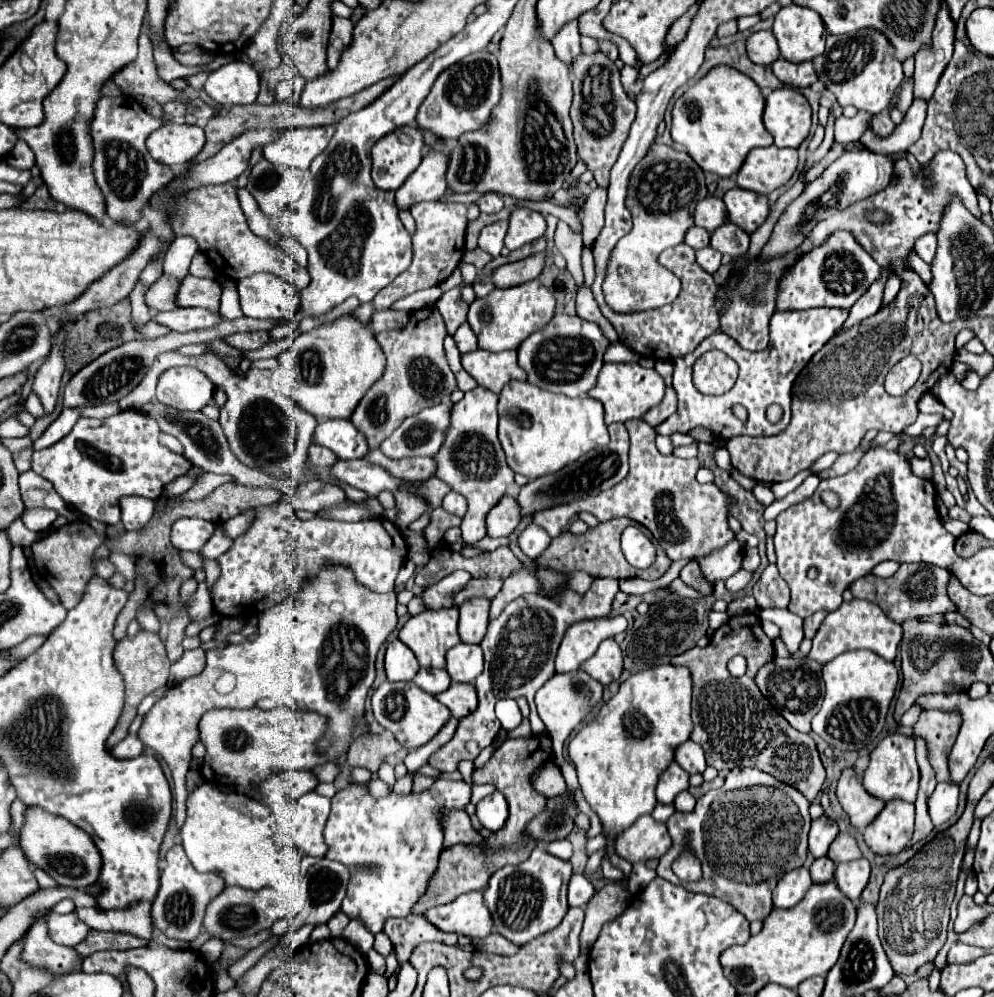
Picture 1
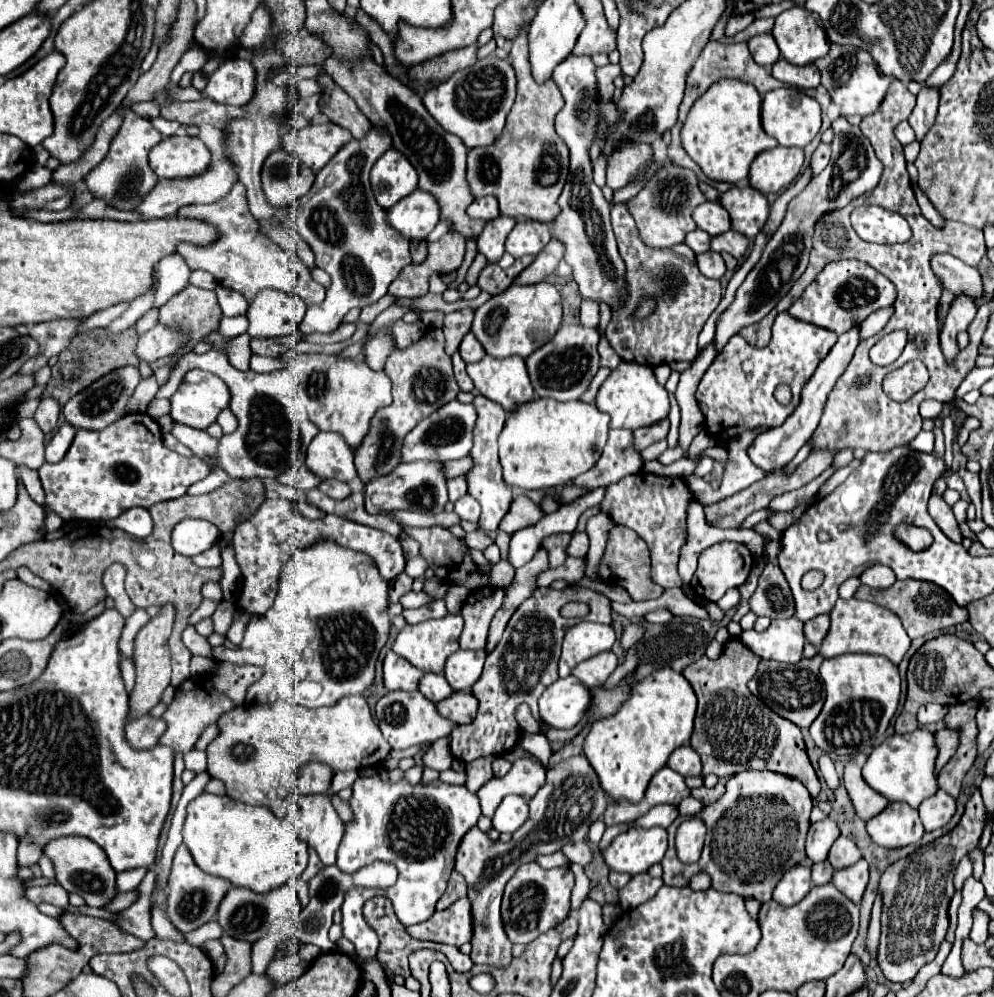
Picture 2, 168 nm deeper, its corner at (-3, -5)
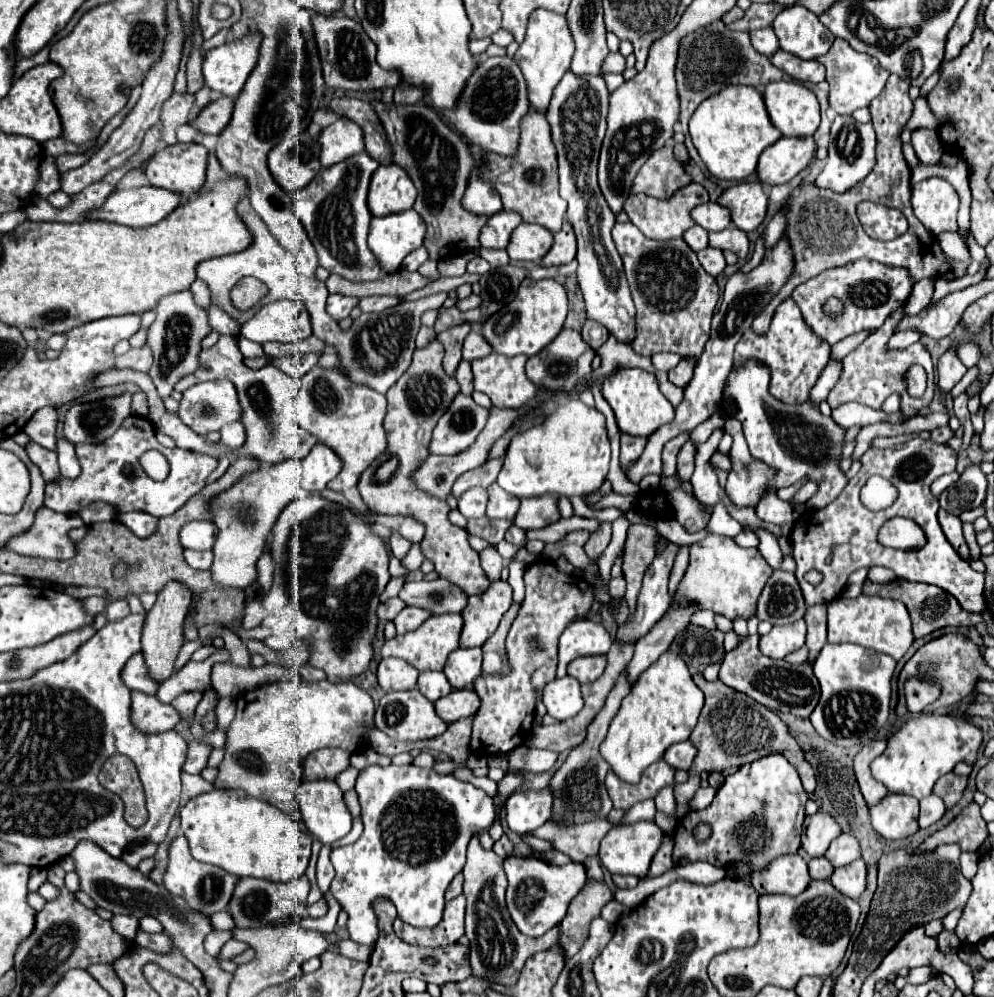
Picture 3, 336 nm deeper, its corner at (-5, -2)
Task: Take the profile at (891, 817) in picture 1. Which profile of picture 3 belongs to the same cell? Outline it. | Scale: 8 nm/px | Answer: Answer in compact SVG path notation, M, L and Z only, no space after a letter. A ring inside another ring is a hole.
M887 794L881 802L869 808L871 824L887 840L901 840L913 836L919 816L919 802L905 794Z

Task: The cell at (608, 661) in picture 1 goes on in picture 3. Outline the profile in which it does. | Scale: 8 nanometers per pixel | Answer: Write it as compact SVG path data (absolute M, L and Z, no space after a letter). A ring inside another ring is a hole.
M605 656L577 658L577 660L569 662L567 674L577 678L581 684L587 684L587 682L595 682L603 674L605 666L607 666L607 658Z

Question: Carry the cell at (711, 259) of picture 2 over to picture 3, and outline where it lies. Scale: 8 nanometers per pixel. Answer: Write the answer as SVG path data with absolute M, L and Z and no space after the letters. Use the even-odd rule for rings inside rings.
M705 248L701 252L697 252L697 258L701 262L701 266L711 274L711 276L717 276L723 272L725 268L725 258L723 258L723 252L717 250L717 248Z

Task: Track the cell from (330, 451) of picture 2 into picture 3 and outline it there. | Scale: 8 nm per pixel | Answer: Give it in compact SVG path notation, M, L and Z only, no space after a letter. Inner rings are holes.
M315 444L303 458L303 490L321 492L329 480L341 472L341 460L325 444Z

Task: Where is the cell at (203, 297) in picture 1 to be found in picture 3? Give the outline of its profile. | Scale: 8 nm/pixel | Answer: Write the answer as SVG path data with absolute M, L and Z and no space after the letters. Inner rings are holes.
M177 292L171 296L165 296L157 306L157 318L147 330L147 344L153 352L153 364L149 368L149 378L153 380L159 394L165 398L173 392L173 386L185 378L187 374L193 374L199 368L199 352L201 352L201 340L211 332L207 324L207 312L201 310L195 302L191 292Z

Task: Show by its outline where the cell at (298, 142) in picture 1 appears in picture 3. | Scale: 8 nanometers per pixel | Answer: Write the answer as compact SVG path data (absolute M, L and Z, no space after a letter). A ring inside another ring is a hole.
M337 118L331 126L327 126L321 136L321 164L333 166L351 158L355 154L365 152L363 130L349 118Z

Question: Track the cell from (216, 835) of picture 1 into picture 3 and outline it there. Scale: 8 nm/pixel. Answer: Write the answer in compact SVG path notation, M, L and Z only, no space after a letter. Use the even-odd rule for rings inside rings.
M211 790L191 798L181 808L181 828L185 838L189 840L191 854L199 862L215 864L235 876L255 876L271 882L289 882L301 874L305 874L309 858L311 858L311 836L301 832L299 826L279 808L249 796L243 790Z

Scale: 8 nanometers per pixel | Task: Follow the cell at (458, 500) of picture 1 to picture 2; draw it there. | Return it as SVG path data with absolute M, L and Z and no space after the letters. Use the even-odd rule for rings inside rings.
M465 495L465 497L461 497L455 503L455 513L461 519L465 519L465 521L473 521L475 523L479 519L479 515L481 515L481 507L479 507L479 503L471 495Z

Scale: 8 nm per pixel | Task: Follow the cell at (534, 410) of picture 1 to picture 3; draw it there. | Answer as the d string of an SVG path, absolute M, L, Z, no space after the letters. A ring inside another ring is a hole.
M579 398L561 404L547 420L519 436L509 444L497 484L509 494L523 498L537 498L543 494L579 496L587 498L599 492L607 478L611 448L605 428L605 416L585 406Z

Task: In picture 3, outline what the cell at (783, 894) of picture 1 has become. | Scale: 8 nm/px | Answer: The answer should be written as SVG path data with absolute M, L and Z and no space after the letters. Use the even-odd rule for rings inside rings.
M785 854L769 862L761 872L751 874L751 884L759 894L789 894L797 896L809 886L811 878L807 872L807 862L799 854Z

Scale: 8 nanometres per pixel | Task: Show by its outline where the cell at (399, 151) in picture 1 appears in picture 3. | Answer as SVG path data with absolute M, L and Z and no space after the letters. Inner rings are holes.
M397 164L379 166L371 178L367 206L373 216L389 216L409 210L415 194L413 182L409 182L409 176Z

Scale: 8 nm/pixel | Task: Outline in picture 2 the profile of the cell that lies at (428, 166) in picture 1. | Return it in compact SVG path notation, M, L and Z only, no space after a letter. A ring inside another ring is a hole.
M415 189L387 211L387 219L409 239L427 239L439 221L439 201L423 189Z

